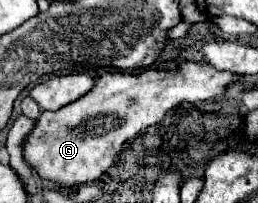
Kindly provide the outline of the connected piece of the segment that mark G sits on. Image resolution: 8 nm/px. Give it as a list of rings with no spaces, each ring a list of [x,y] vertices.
[[[194,61],[184,63],[176,71],[106,71],[96,79],[96,85],[84,97],[64,105],[58,111],[42,111],[34,123],[34,129],[22,143],[24,161],[40,175],[40,179],[62,187],[80,187],[92,183],[116,163],[126,141],[142,133],[146,127],[158,123],[168,109],[180,103],[218,99],[236,79],[238,75],[214,71],[210,65]]]

